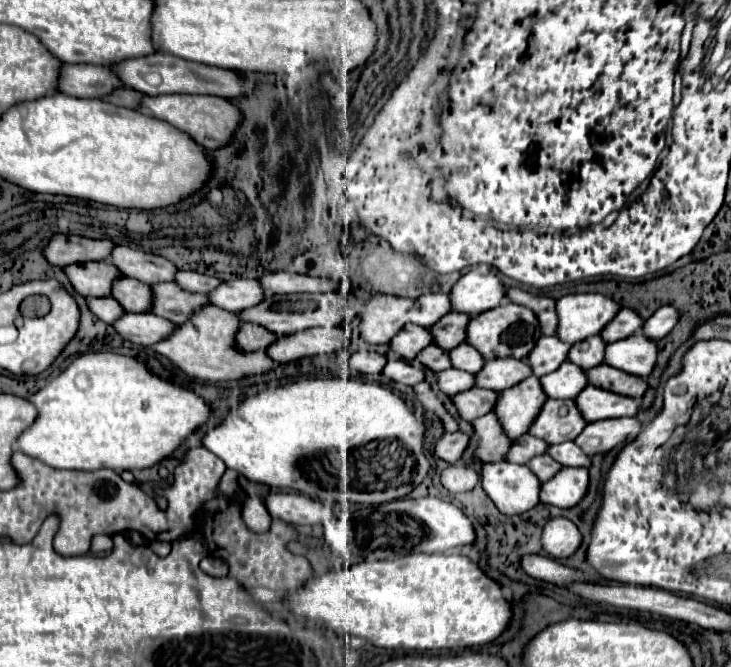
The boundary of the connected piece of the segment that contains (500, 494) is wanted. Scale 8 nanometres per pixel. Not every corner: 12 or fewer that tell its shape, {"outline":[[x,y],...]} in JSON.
{"outline":[[510,462],[482,464],[484,492],[502,514],[540,502],[540,480]]}

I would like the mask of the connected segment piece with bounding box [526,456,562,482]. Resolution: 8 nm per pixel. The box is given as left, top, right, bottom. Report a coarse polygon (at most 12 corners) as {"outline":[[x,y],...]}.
{"outline":[[536,456],[528,464],[544,482],[550,480],[562,464],[550,456]]}

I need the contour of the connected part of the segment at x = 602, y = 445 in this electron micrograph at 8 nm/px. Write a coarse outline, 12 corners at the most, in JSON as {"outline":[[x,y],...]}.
{"outline":[[638,418],[586,424],[576,444],[588,454],[622,446],[640,432]]}

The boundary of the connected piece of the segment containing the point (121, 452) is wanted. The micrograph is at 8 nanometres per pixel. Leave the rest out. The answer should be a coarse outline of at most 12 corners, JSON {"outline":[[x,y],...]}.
{"outline":[[88,352],[26,396],[14,452],[150,468],[210,416],[134,358]]}

